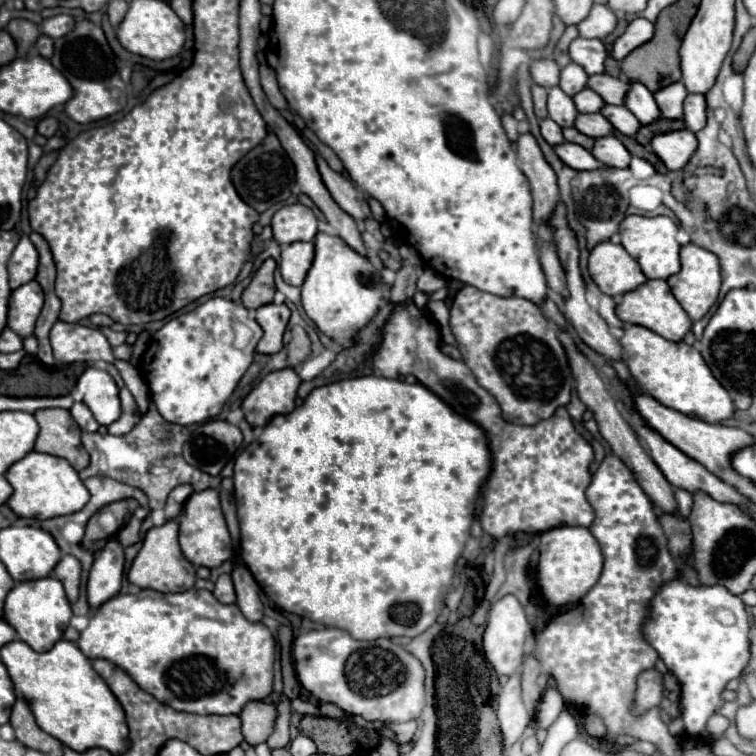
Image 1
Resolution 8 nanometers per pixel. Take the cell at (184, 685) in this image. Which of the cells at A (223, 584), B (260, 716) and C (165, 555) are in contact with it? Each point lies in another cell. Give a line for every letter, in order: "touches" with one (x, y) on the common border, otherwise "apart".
A: touches (220, 601)
B: touches (251, 700)
C: touches (165, 592)

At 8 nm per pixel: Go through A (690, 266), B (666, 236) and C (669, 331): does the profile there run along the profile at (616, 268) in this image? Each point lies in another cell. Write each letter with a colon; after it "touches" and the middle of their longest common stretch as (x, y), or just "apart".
A: apart
B: touches (634, 258)
C: touches (632, 290)

